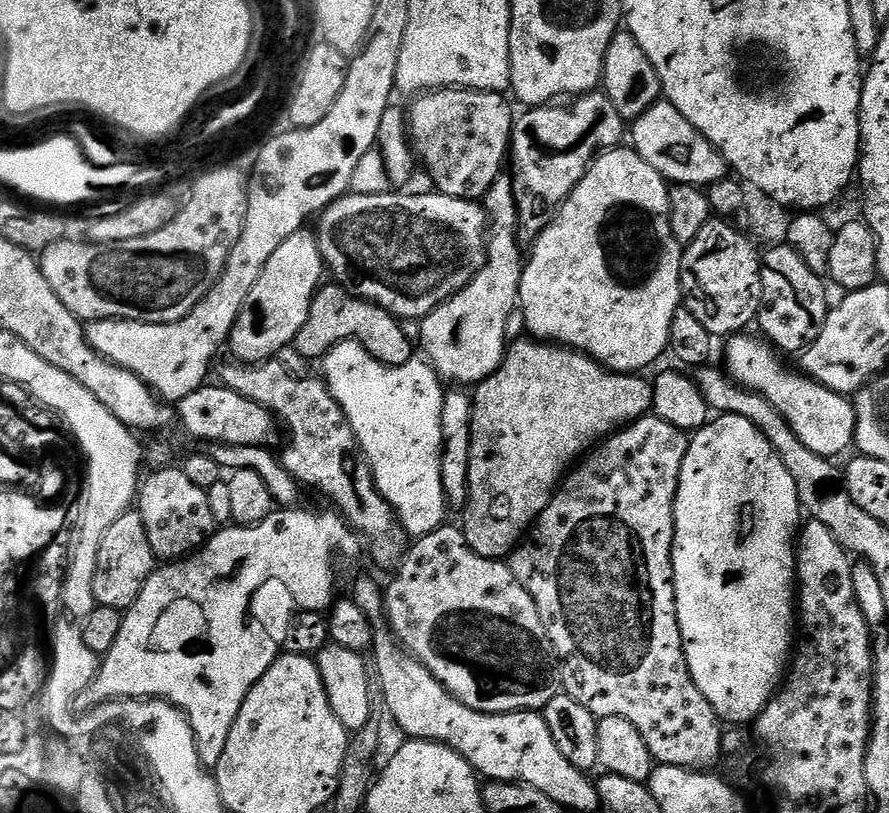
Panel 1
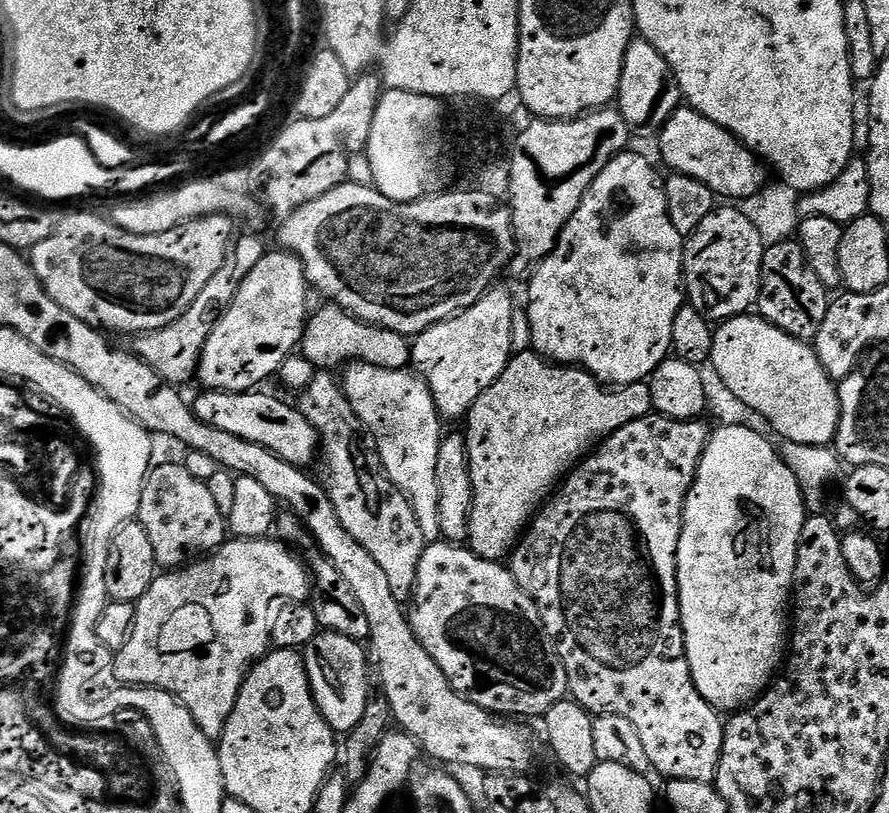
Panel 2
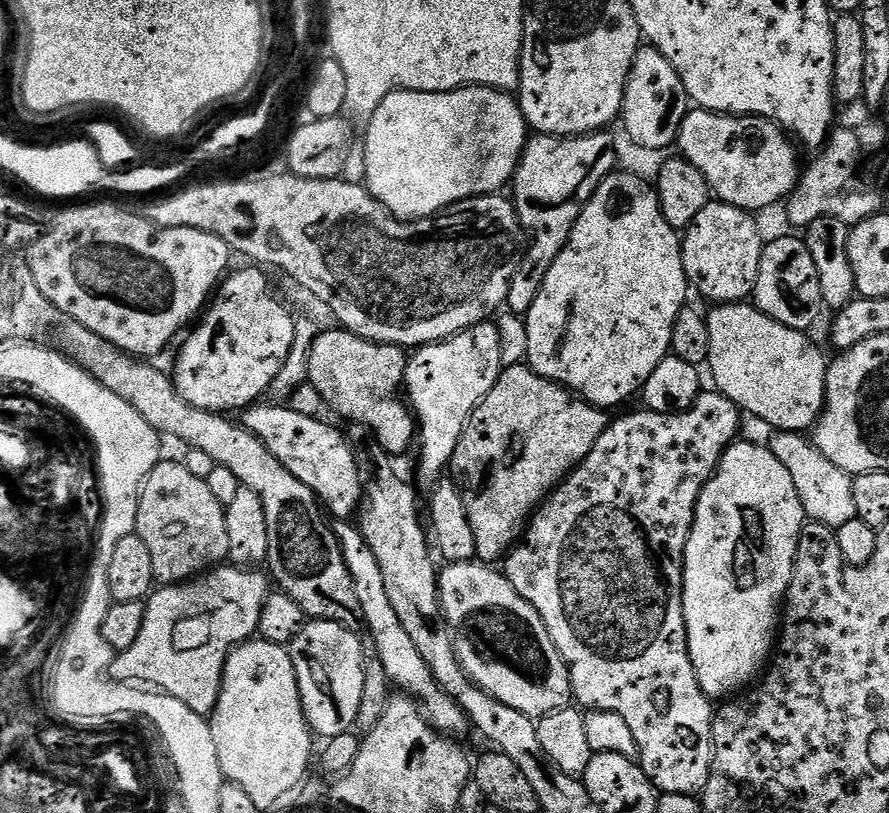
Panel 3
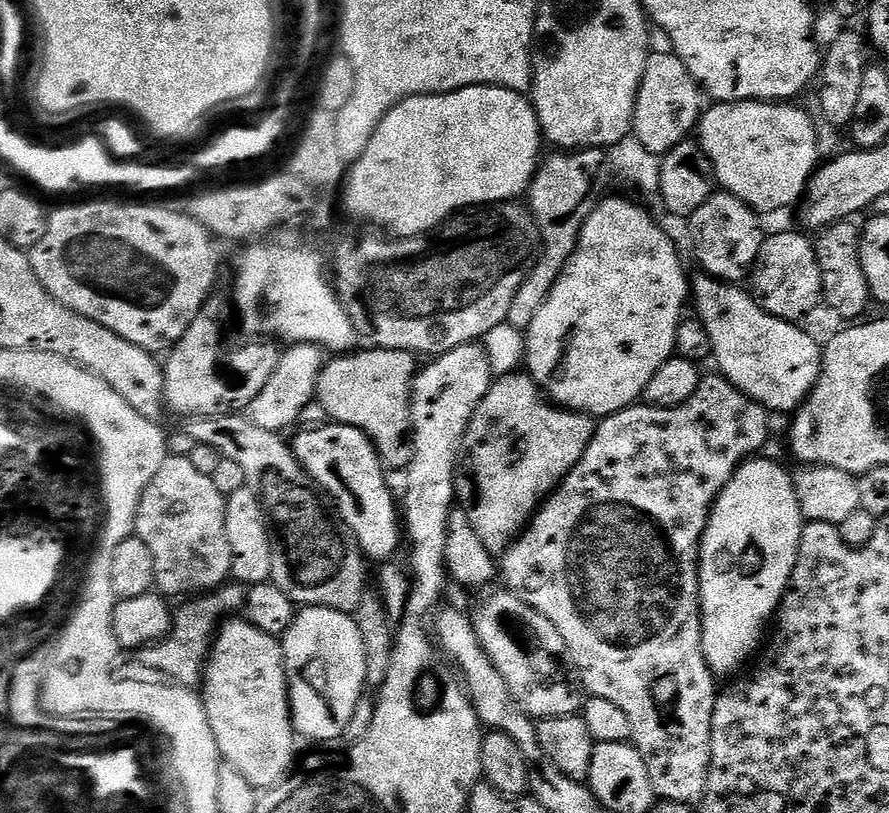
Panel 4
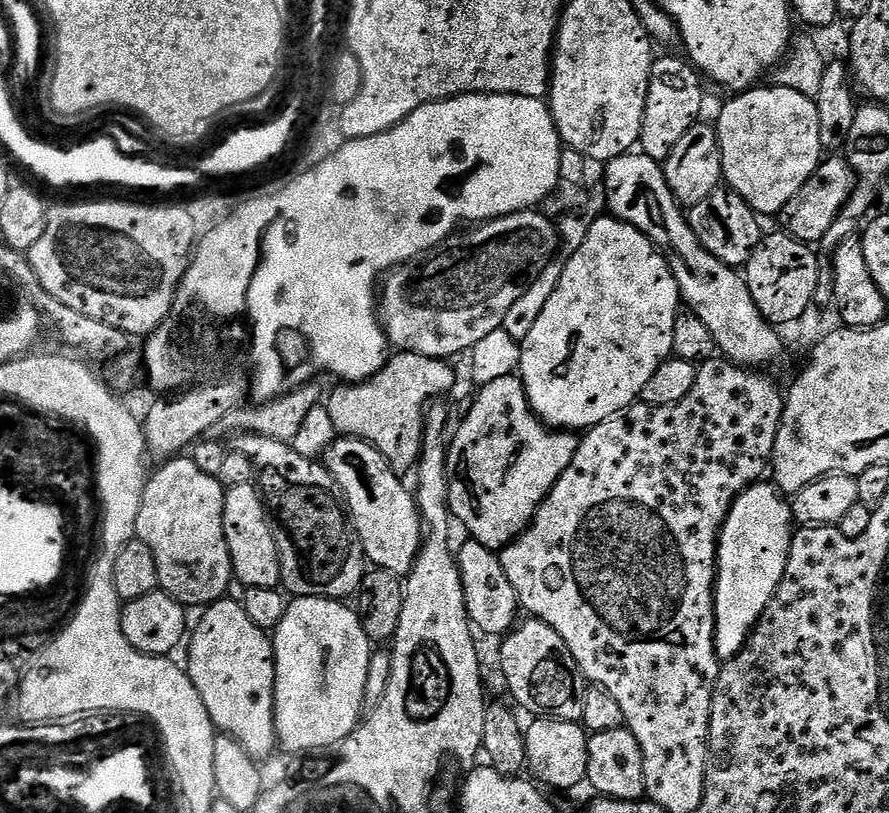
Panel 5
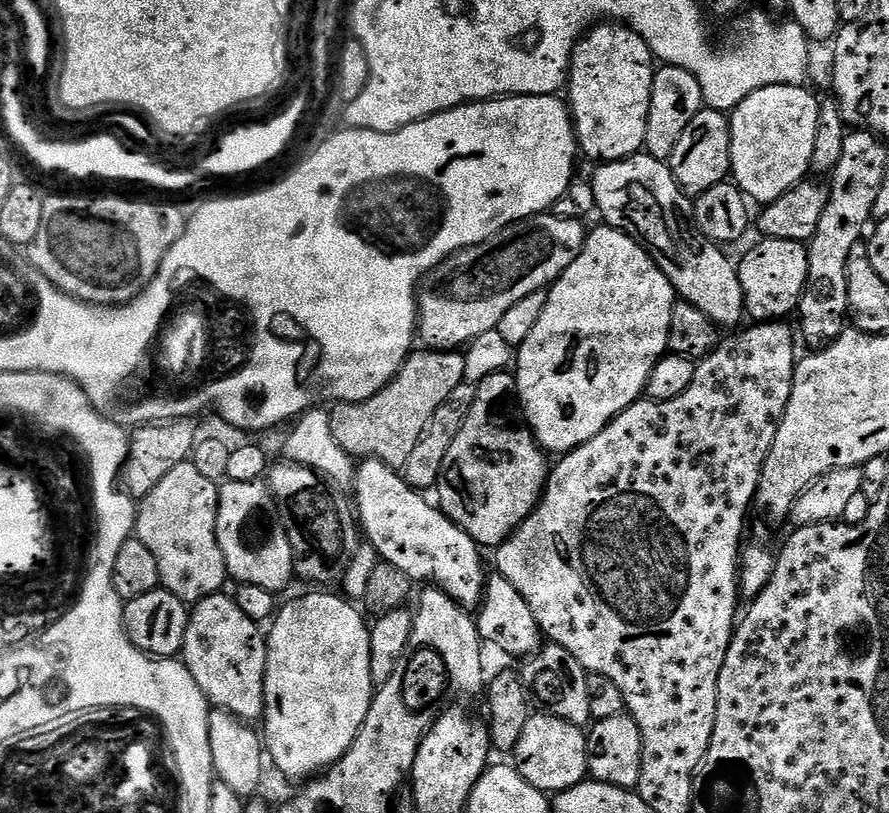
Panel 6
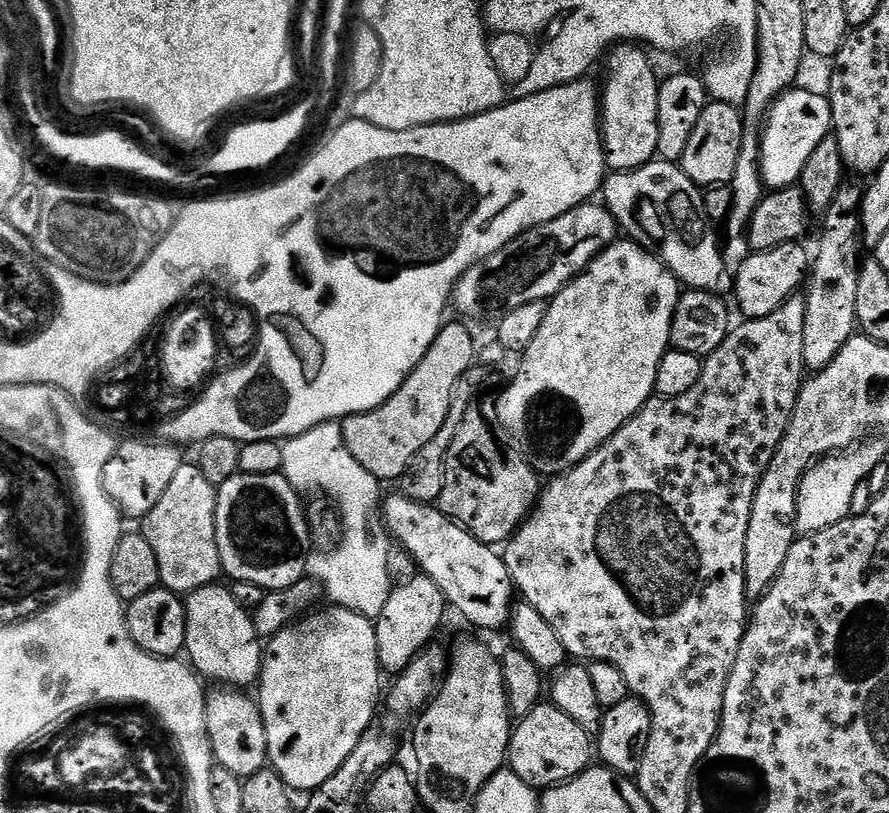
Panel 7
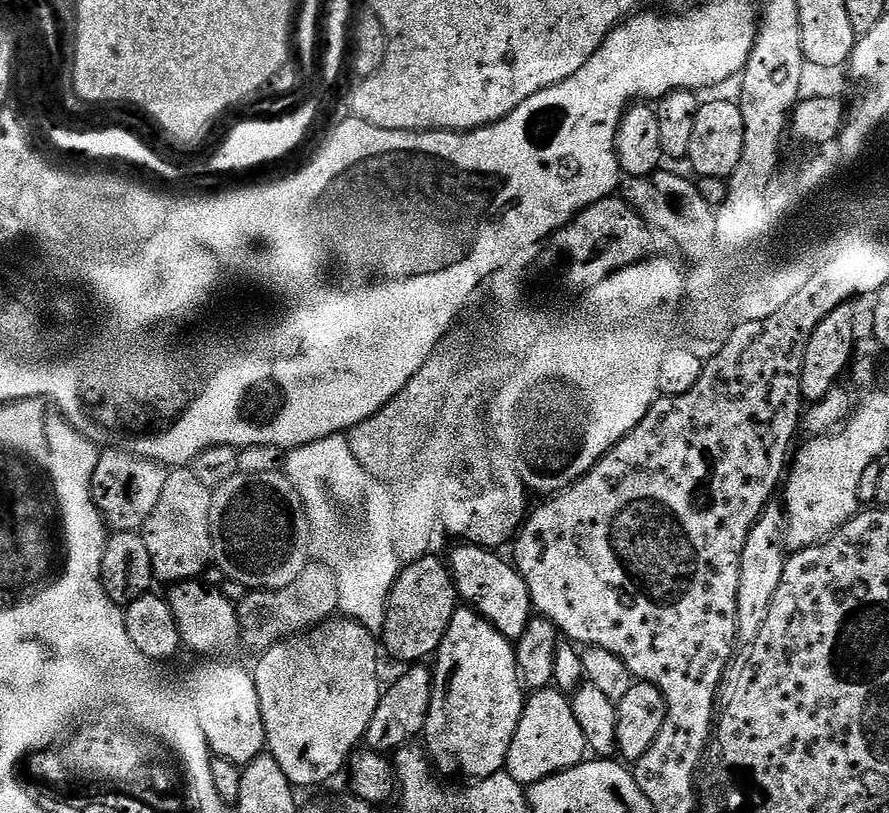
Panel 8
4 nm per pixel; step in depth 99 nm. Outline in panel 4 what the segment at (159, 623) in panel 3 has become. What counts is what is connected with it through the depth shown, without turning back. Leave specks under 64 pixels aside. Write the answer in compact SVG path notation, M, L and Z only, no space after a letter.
M229 582L214 592L181 603L184 605L180 609L175 609L171 632L159 644L143 649L139 653L141 662L146 667L161 672L156 674L181 686L199 685L206 661L212 651L212 641L216 639L220 625L243 609L245 597L245 589L239 583Z

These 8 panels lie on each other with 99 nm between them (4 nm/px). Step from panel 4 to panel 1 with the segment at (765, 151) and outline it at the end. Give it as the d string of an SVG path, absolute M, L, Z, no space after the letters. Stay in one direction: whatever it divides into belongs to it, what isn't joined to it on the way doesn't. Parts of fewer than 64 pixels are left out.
M661 102L650 106L646 114L630 124L631 147L658 174L672 184L694 185L696 187L709 188L717 182L727 179L730 169L728 164L717 152L712 143L705 138L682 114L670 103Z

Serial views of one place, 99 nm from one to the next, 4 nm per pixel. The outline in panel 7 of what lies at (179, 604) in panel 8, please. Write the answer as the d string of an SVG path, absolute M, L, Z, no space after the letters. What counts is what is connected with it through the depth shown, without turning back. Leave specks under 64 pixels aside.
M217 582L207 584L198 590L187 593L184 600L186 610L186 649L191 667L205 681L217 680L217 685L231 686L236 690L248 690L260 679L260 661L262 659L262 638L256 633L256 627L250 613L238 602L234 602L231 587Z

